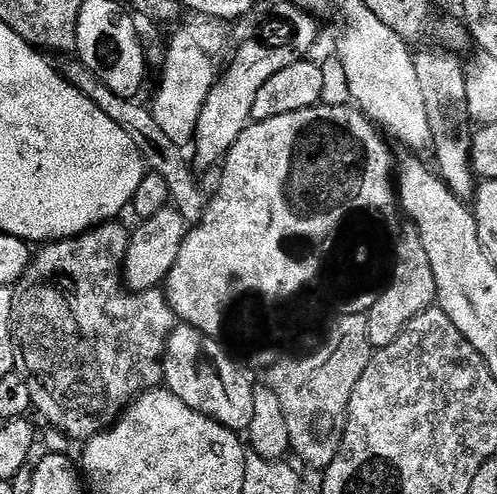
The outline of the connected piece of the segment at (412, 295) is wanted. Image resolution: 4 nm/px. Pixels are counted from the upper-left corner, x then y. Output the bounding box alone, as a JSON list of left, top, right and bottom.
[367,226,437,350]

